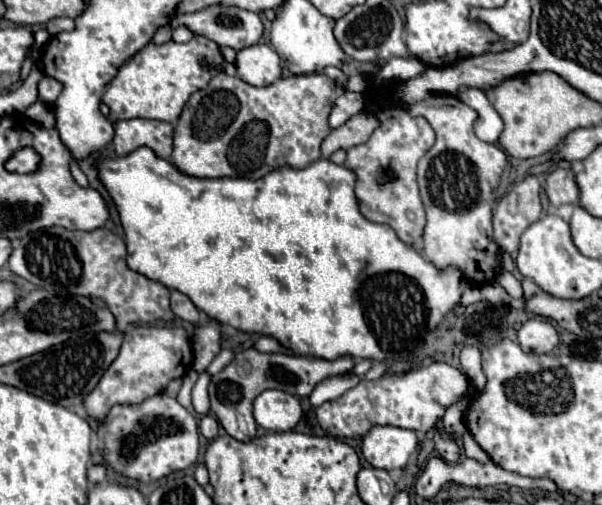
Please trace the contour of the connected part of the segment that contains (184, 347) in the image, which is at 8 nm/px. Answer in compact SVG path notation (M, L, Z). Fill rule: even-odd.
M153 326L153 328L129 328L125 332L125 340L121 344L119 356L113 360L109 370L105 370L101 382L85 396L85 410L89 416L101 424L105 420L105 414L115 404L137 404L145 398L151 398L153 394L159 394L167 388L167 384L173 378L179 378L189 370L193 360L191 352L191 340L183 328L169 328L169 326Z

